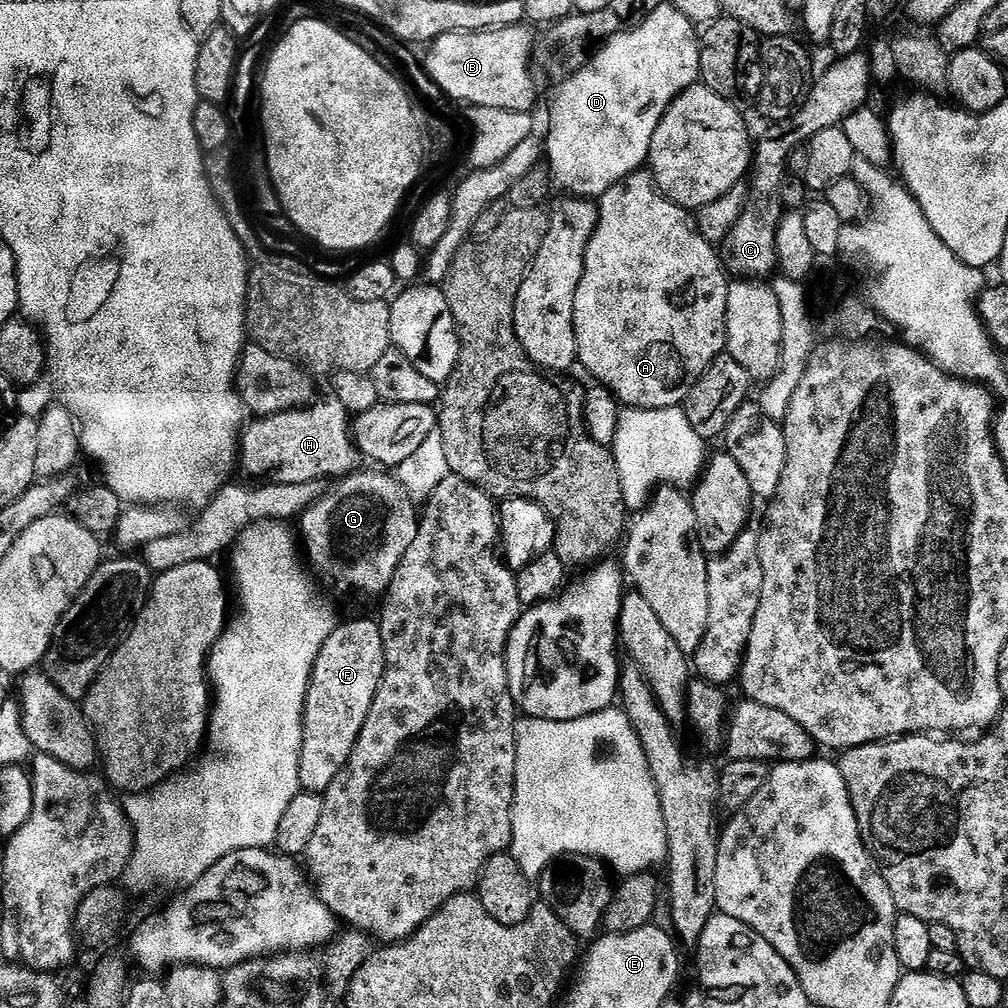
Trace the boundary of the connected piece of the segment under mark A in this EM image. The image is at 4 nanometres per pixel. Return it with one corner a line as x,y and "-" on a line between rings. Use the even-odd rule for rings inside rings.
641,170
632,172
622,182
610,186
604,196
599,197
600,221
588,243
584,255
584,273
582,282
578,282
578,294
574,298
574,330
576,331
576,350
578,353
579,367
592,372
593,381
599,382
603,387
609,388
613,396
621,405
629,409
638,408
675,408
683,405
688,399
690,390
706,374
706,370
728,347
726,322
728,311
728,285
730,277
720,259
719,251
702,238
693,213
686,208
680,208
673,200
667,200
656,186
656,179
651,171

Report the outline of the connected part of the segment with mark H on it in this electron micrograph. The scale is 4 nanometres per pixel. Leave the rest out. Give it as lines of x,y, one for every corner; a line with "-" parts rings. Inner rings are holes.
334,398
321,399
294,411
280,412
278,415
261,417
245,429
240,440
241,465
254,476
271,483
302,484
314,480
326,480
330,476
347,477
361,467
362,453
354,439
354,428
350,423
350,413
342,402

